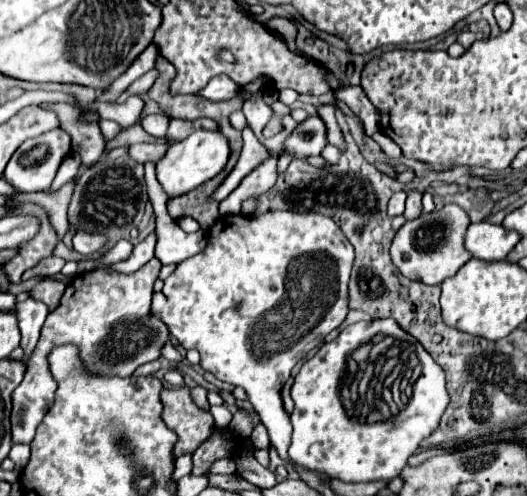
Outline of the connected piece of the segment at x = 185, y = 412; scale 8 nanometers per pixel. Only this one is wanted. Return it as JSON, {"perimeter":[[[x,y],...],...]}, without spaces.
{"perimeter":[[[164,389],[162,391],[162,419],[164,423],[178,433],[178,443],[174,447],[174,455],[180,457],[184,453],[194,453],[202,441],[206,441],[212,433],[214,419],[210,413],[202,411],[192,399],[190,389]]]}

